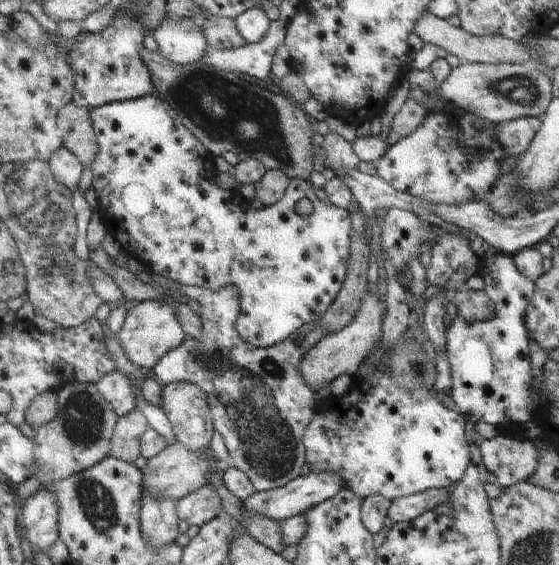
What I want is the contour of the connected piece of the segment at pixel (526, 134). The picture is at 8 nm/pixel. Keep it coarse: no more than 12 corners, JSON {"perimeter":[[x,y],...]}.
{"perimeter":[[541,119],[495,123],[505,152],[518,157],[529,150]]}

